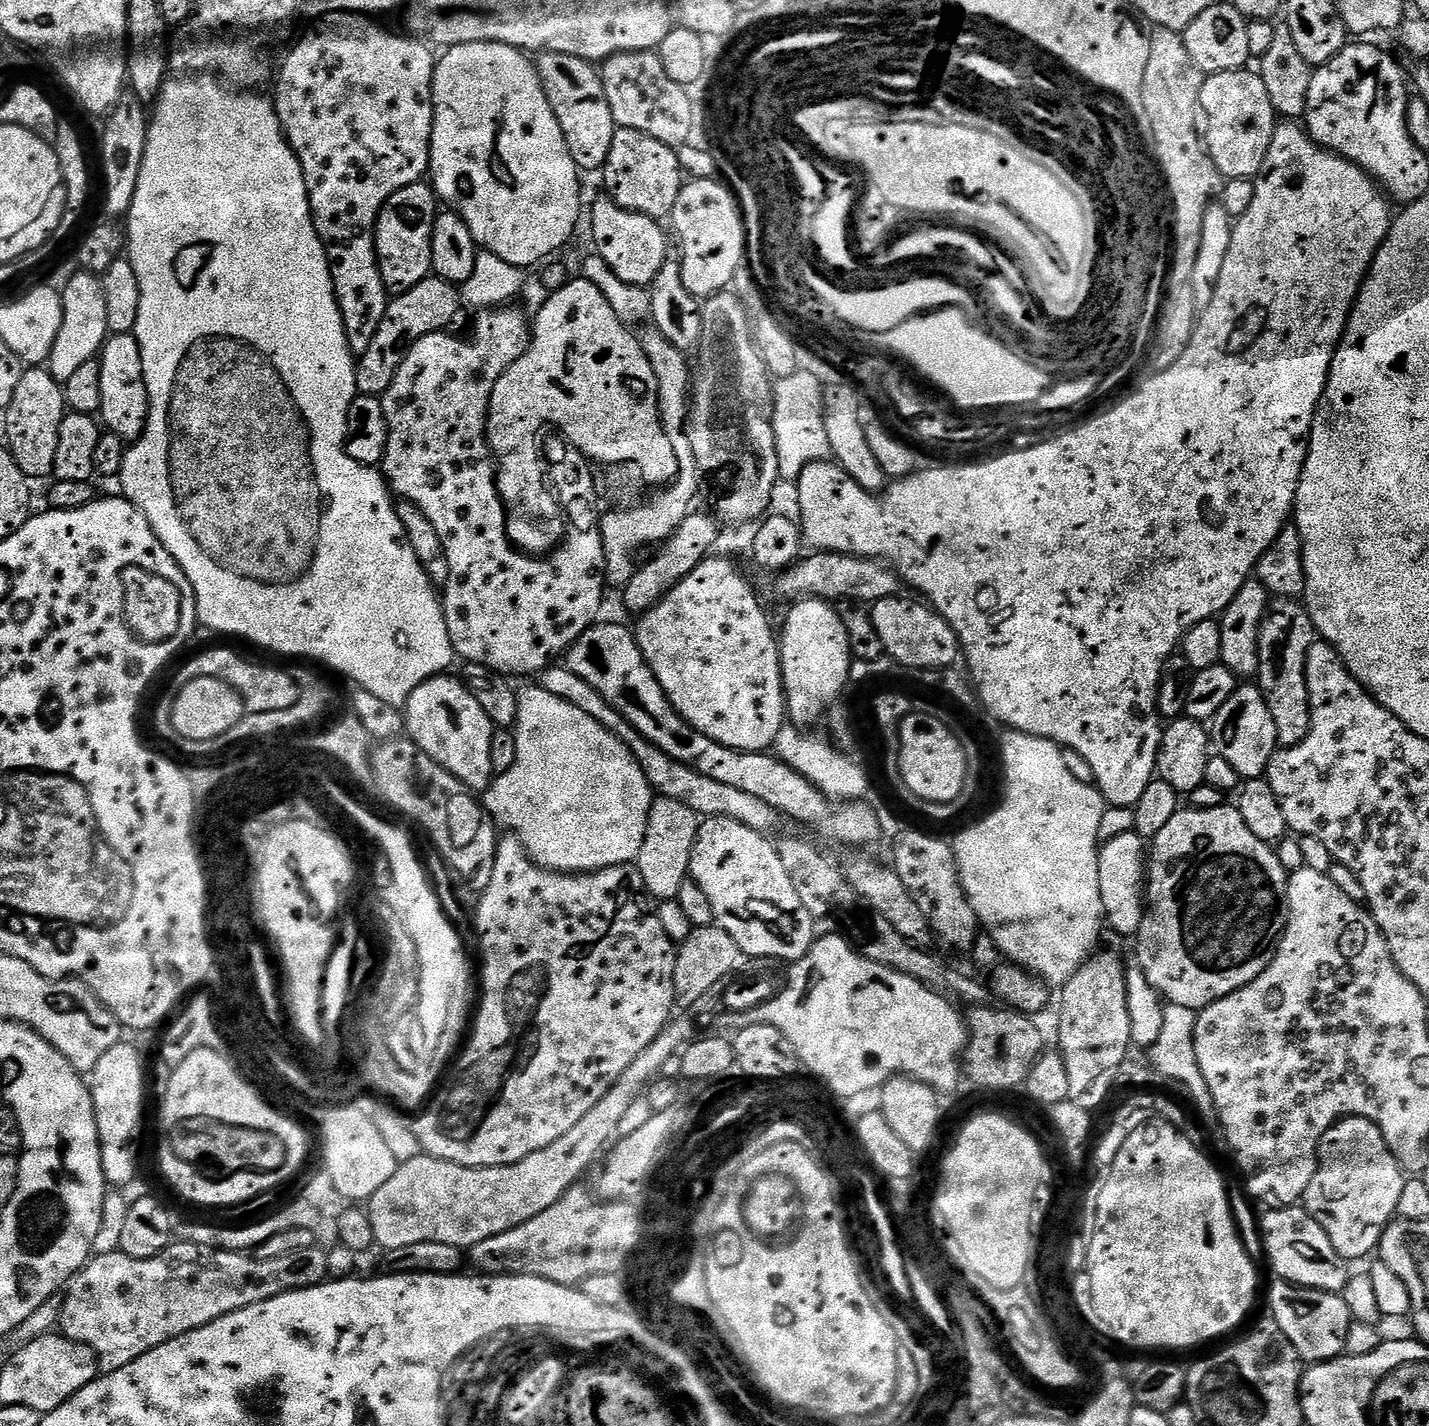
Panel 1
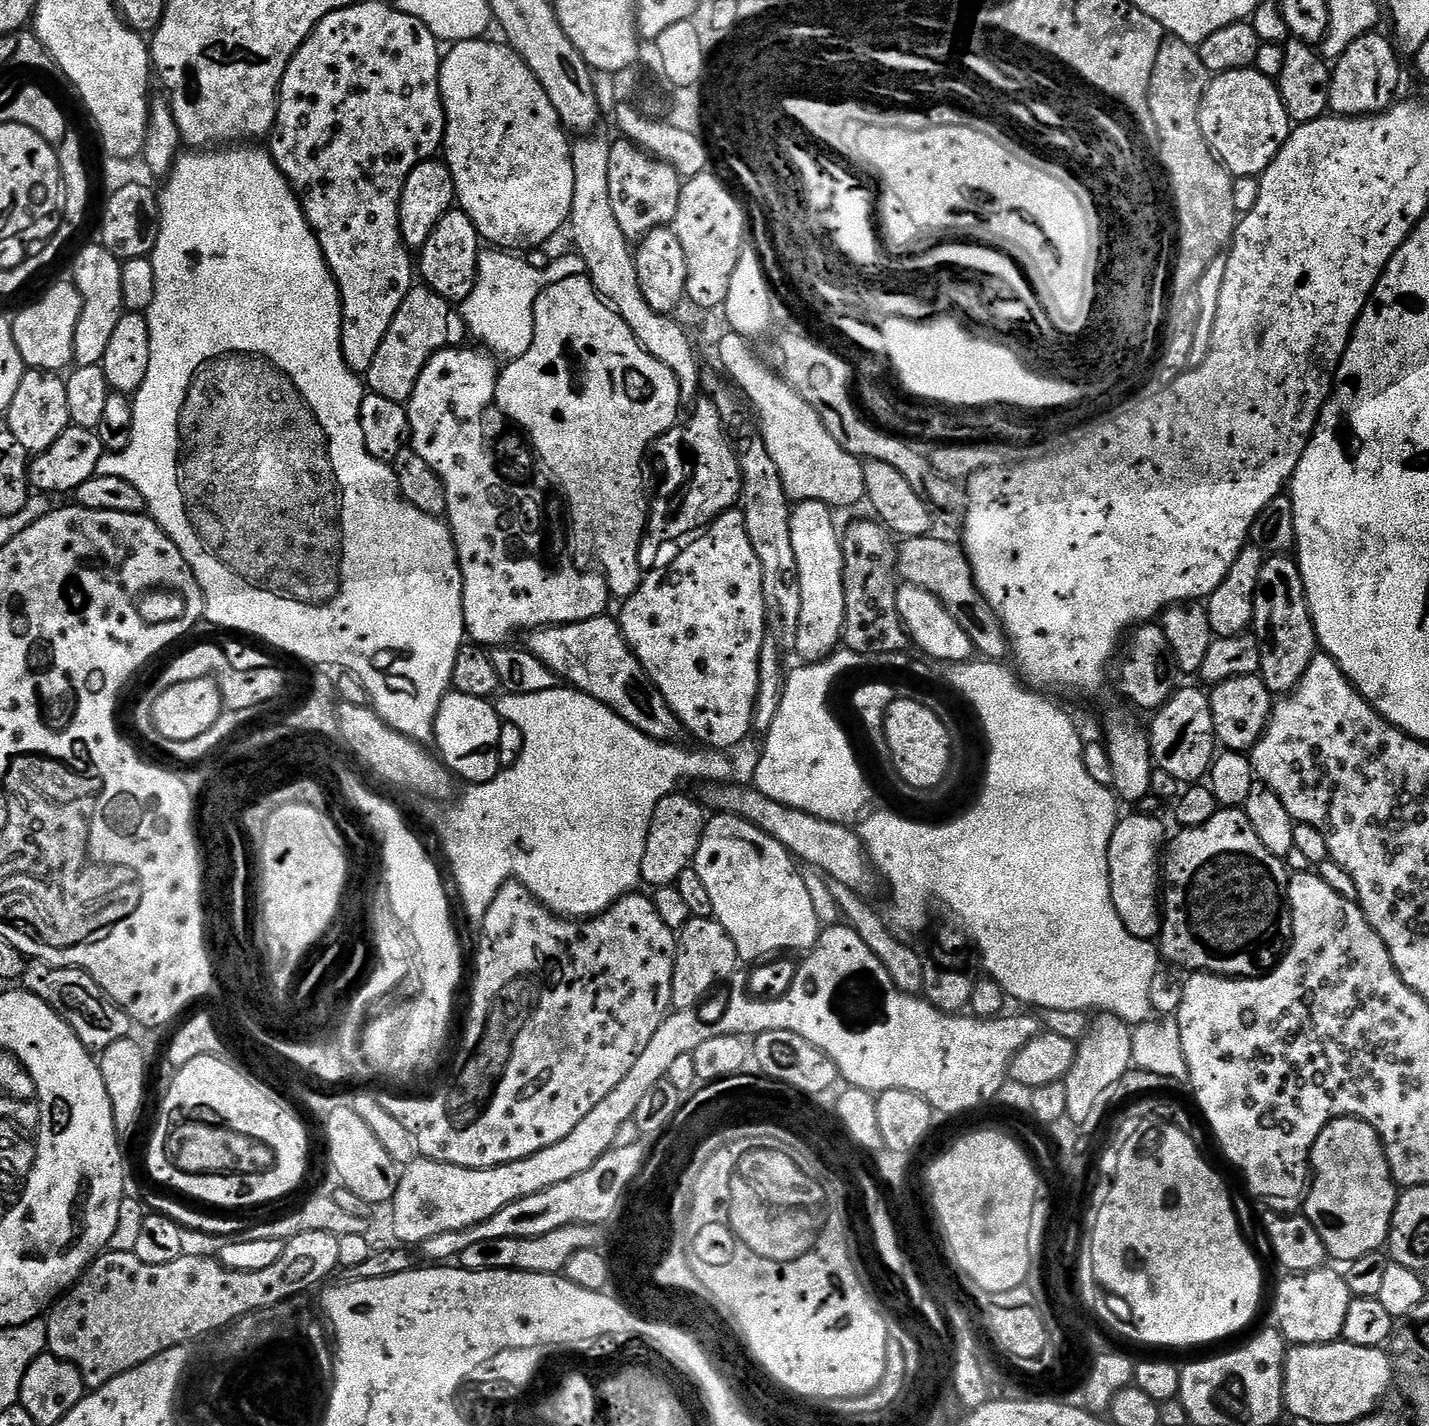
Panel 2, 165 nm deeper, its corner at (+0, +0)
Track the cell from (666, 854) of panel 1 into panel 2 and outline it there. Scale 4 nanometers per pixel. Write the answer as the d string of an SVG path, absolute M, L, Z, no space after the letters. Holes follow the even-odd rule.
M673 794L662 798L654 806L654 818L650 818L650 830L646 838L646 850L642 854L640 879L645 885L652 884L653 889L675 885L682 870L693 867L696 851L702 842L706 812L699 799Z

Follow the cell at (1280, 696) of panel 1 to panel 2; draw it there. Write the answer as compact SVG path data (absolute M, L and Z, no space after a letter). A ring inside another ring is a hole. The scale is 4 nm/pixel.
M1272 554L1258 574L1258 590L1252 603L1252 628L1260 643L1260 671L1264 685L1273 697L1283 698L1294 691L1306 666L1318 654L1316 627L1308 609L1308 595L1302 582L1300 565L1288 554Z

